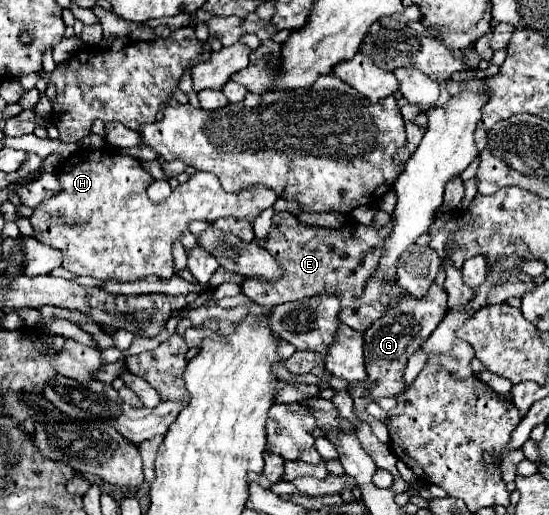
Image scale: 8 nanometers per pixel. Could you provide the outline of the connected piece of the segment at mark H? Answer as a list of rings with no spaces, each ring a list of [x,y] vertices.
[[[80,148],[76,154],[72,154],[60,164],[56,176],[62,186],[60,192],[44,200],[38,208],[34,208],[34,214],[30,216],[34,238],[40,240],[42,244],[60,250],[64,254],[62,268],[66,268],[68,272],[76,276],[92,276],[98,280],[118,278],[122,282],[130,282],[136,278],[144,278],[148,274],[170,278],[174,276],[172,244],[174,240],[180,238],[182,230],[188,228],[190,220],[214,222],[222,216],[224,218],[234,216],[252,222],[262,210],[270,208],[278,200],[276,192],[262,184],[244,188],[240,192],[224,192],[220,188],[218,176],[210,172],[196,172],[194,176],[190,176],[188,182],[180,184],[164,202],[154,204],[146,194],[146,188],[152,184],[152,176],[140,166],[140,162],[128,154],[120,154],[104,148],[102,150]]]

